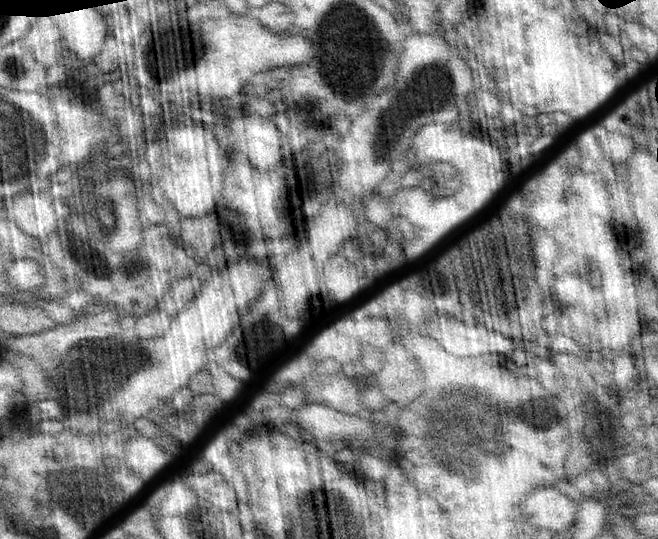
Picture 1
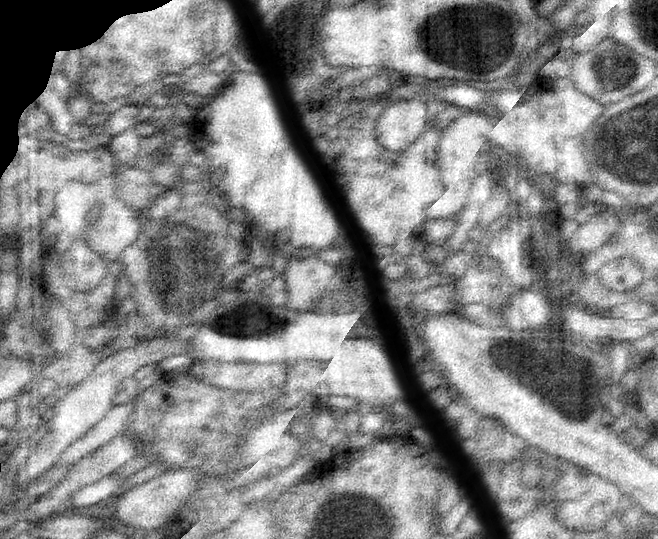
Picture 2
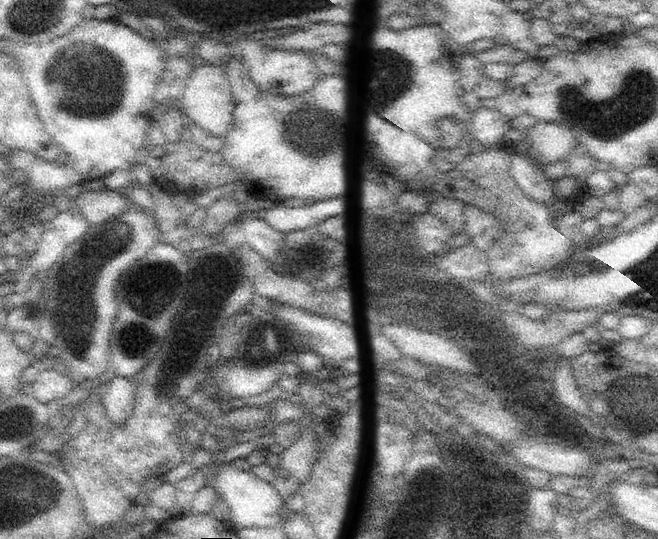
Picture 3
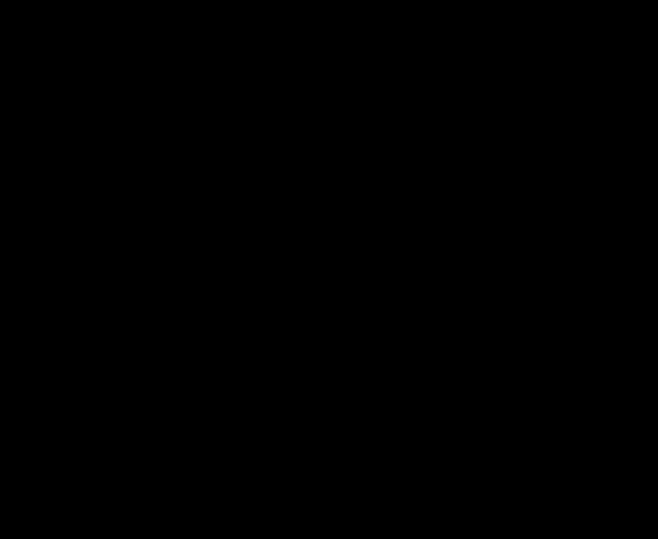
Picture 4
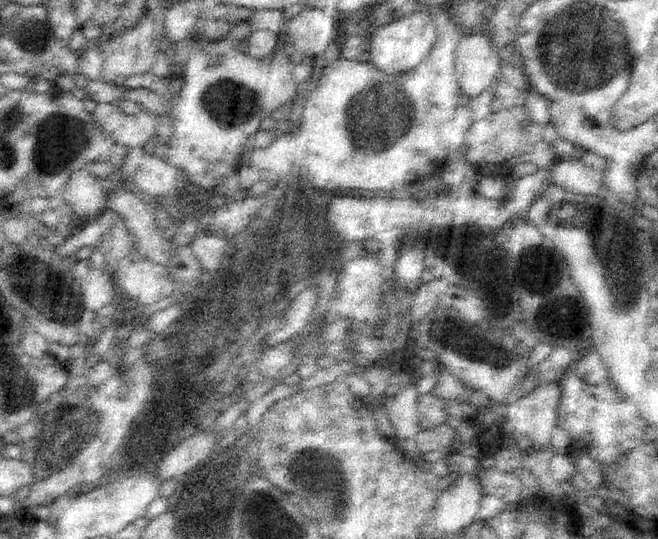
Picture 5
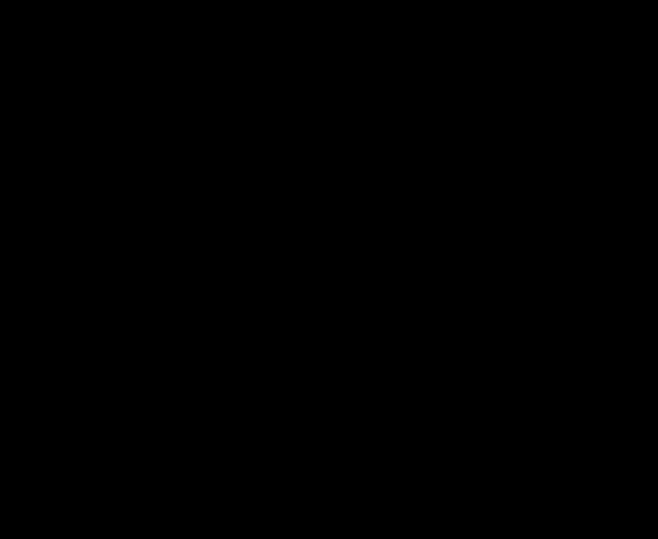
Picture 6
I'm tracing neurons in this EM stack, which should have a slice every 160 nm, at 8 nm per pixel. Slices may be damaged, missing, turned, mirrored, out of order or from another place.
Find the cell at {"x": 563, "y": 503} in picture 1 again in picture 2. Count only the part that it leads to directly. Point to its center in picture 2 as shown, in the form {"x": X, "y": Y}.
{"x": 148, "y": 506}

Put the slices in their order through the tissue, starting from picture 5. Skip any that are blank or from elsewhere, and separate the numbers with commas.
5, 3, 2, 1

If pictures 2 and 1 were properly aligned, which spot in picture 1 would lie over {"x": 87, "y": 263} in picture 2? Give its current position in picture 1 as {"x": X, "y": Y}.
{"x": 581, "y": 257}

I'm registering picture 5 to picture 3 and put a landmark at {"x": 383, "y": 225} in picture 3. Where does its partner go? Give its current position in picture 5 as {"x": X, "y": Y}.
{"x": 263, "y": 232}

